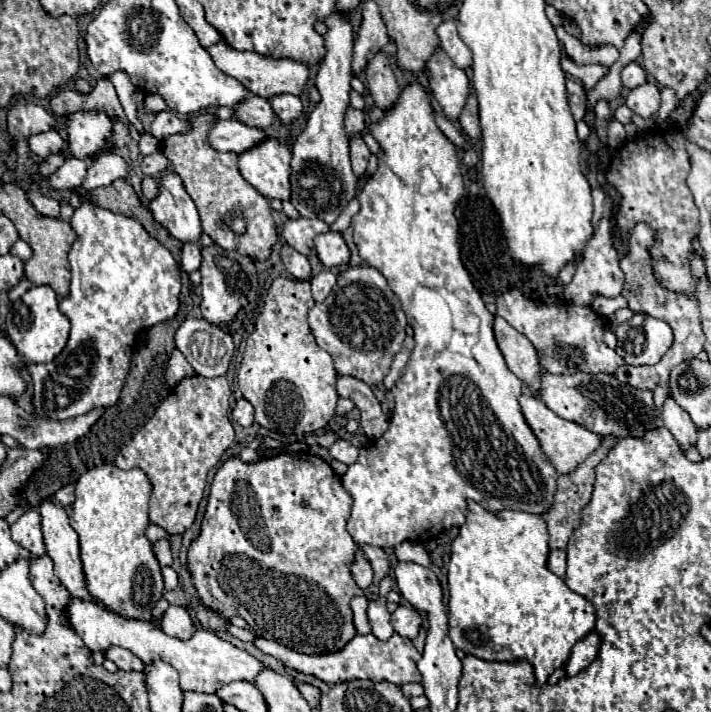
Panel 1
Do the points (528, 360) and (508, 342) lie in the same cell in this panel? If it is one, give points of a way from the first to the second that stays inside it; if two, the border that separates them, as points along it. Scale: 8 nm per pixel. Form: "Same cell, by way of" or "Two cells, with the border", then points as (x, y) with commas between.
Same cell, by way of (520, 349)

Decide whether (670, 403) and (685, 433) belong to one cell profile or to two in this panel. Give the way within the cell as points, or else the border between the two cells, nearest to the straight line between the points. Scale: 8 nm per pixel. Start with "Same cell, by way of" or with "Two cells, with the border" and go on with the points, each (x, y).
Same cell, by way of (677, 419)

